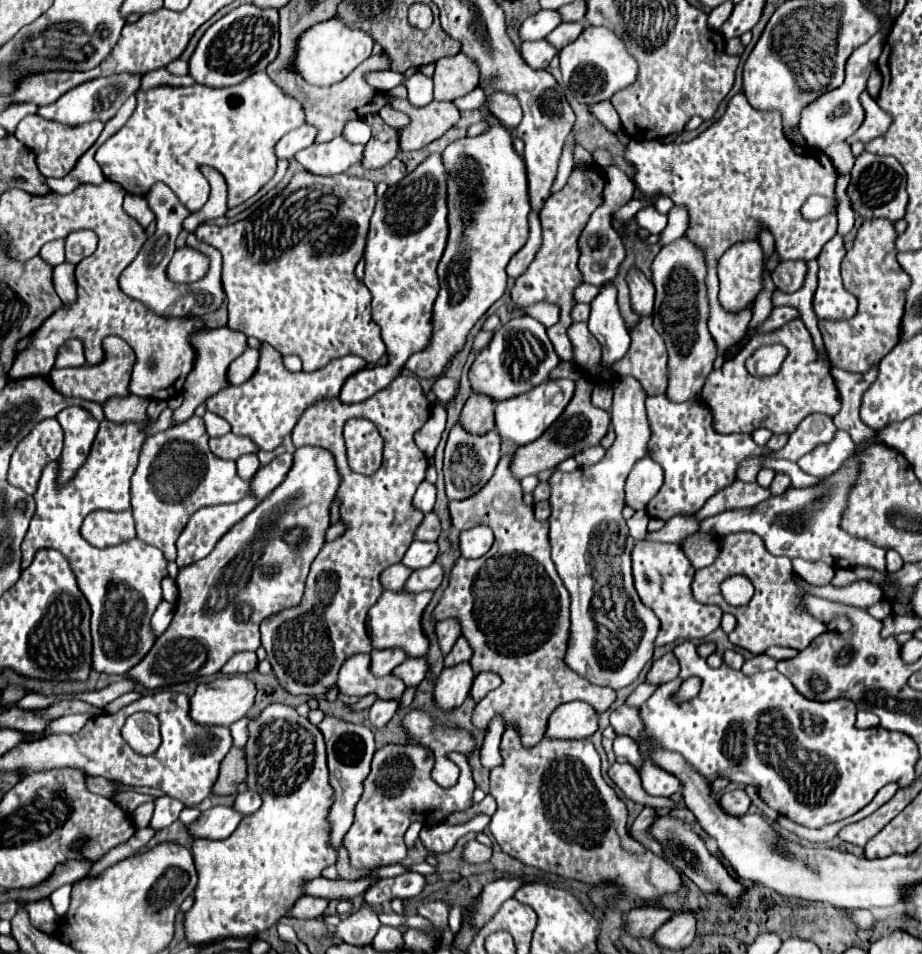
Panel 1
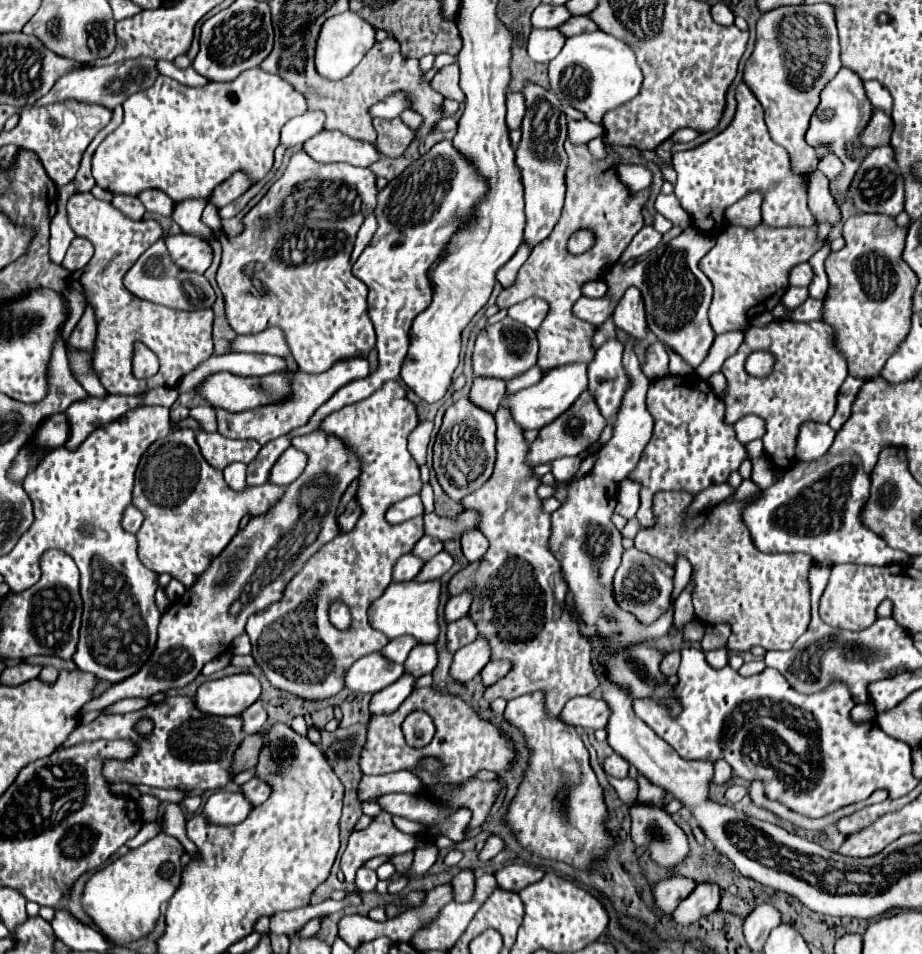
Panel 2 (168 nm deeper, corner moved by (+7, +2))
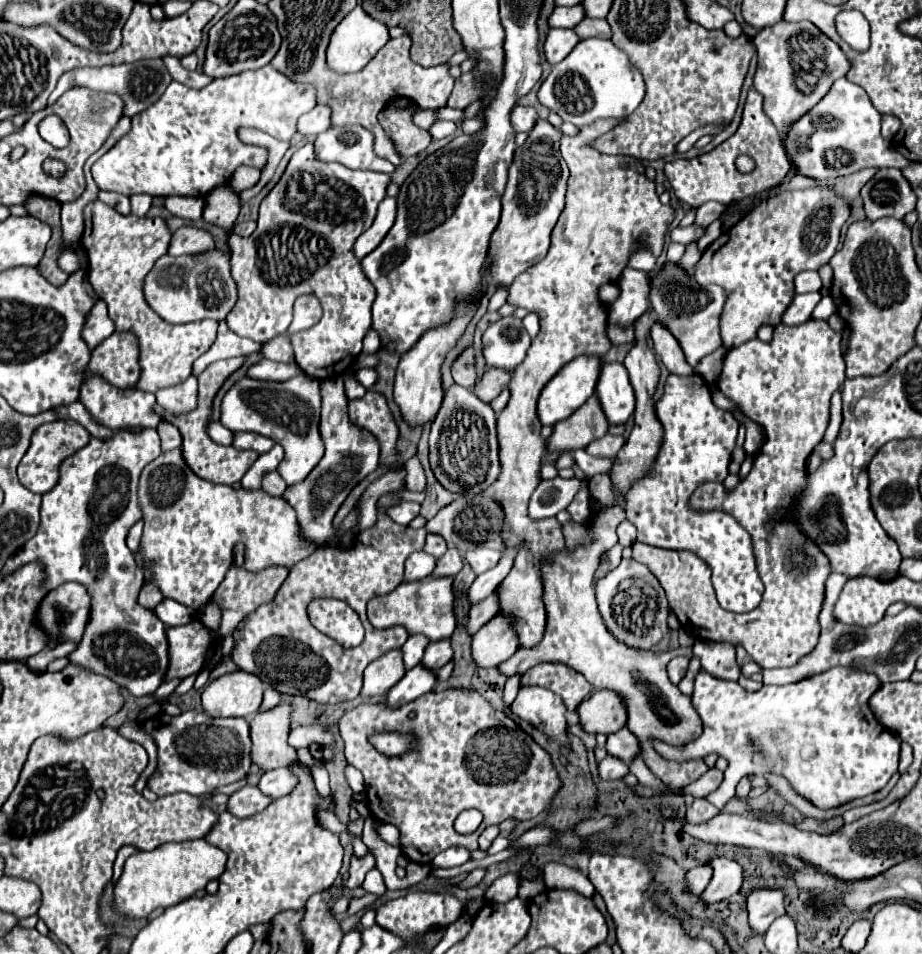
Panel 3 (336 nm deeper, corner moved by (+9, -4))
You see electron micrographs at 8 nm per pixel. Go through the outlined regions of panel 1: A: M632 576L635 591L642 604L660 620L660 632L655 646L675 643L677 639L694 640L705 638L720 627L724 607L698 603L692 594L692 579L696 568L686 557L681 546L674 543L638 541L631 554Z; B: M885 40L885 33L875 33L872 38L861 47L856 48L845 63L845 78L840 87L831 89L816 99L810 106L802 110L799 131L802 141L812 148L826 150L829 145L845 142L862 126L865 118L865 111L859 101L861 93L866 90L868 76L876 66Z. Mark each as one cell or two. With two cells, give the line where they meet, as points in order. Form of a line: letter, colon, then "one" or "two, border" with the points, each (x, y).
A: one
B: one

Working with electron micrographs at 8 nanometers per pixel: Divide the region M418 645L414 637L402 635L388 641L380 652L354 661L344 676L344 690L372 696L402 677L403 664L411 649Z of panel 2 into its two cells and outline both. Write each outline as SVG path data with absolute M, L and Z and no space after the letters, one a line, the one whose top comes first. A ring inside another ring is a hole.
M402 635L388 641L388 645L382 647L380 653L389 661L403 665L411 649L415 648L415 645L418 645L418 643L414 637Z
M380 652L354 661L344 676L344 690L372 696L402 677L403 665L386 659Z

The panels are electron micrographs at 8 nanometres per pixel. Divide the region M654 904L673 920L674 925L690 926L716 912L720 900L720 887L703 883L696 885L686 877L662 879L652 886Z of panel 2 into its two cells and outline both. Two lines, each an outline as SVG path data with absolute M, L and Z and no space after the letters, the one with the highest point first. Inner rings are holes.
M686 877L662 879L652 886L654 904L664 913L665 918L669 918L679 903L693 892L695 886L695 882Z
M703 883L696 885L693 892L683 899L669 916L674 925L690 926L695 922L716 912L720 900L720 887L715 884Z

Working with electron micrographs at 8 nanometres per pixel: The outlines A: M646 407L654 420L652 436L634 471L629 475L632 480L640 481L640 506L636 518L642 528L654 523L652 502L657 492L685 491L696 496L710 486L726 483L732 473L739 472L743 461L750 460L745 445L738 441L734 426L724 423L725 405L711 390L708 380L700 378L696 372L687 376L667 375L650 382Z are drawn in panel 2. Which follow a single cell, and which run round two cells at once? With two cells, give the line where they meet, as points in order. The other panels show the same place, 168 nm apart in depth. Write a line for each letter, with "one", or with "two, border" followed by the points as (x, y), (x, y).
A: one

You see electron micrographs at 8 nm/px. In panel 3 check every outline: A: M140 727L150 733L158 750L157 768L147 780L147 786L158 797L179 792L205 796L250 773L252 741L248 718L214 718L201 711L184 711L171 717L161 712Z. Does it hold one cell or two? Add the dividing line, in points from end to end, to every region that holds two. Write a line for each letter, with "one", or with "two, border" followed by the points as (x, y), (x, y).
A: one

